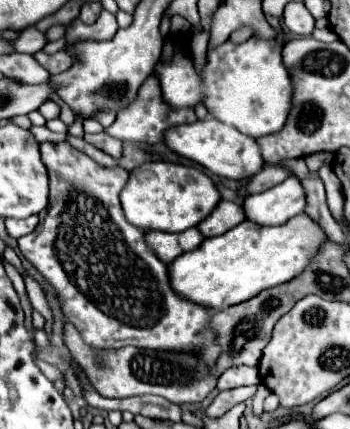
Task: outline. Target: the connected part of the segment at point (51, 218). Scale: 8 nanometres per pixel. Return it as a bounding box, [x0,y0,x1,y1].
[18,143,220,365]

